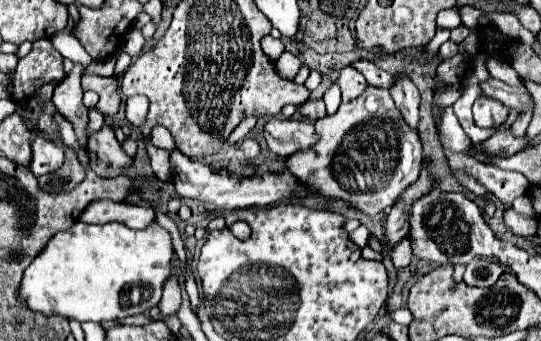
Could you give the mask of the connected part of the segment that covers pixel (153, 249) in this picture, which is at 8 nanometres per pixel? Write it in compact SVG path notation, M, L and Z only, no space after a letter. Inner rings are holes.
M76 222L70 230L58 232L48 246L34 258L34 262L26 268L22 284L20 284L20 298L34 310L42 314L60 314L64 318L76 318L78 322L112 322L116 318L126 318L130 314L148 312L152 306L158 306L162 296L164 282L172 276L170 260L174 258L176 250L172 246L170 232L160 224L152 222L144 230L128 228L122 222L108 222L102 226L82 224ZM128 292L138 292L138 304L130 304L124 300Z

